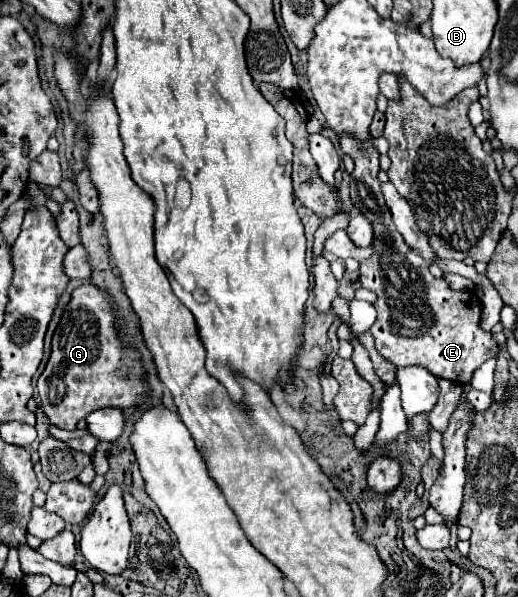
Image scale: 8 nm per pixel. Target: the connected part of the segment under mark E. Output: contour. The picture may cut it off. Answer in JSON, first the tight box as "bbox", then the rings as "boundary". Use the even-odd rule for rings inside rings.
{"bbox":[338,135,498,385],"boundary":[[[340,135],[338,139],[340,139],[342,153],[352,157],[354,165],[356,165],[354,171],[350,173],[352,203],[366,219],[370,219],[370,223],[374,227],[374,243],[372,243],[374,255],[360,263],[360,281],[366,289],[370,289],[378,295],[378,301],[374,303],[374,307],[378,311],[378,319],[370,329],[376,339],[376,351],[386,361],[390,361],[394,367],[424,365],[424,367],[430,367],[430,371],[434,371],[434,375],[438,375],[442,379],[468,385],[474,371],[486,359],[490,359],[498,353],[498,343],[494,341],[494,335],[480,327],[480,313],[482,313],[480,299],[472,291],[452,291],[444,279],[436,279],[428,271],[428,263],[416,251],[410,251],[410,247],[406,247],[402,235],[396,231],[396,227],[392,223],[390,209],[388,209],[382,189],[380,189],[380,179],[378,179],[380,153],[374,147],[374,139],[372,137],[356,139],[350,135]]]}

